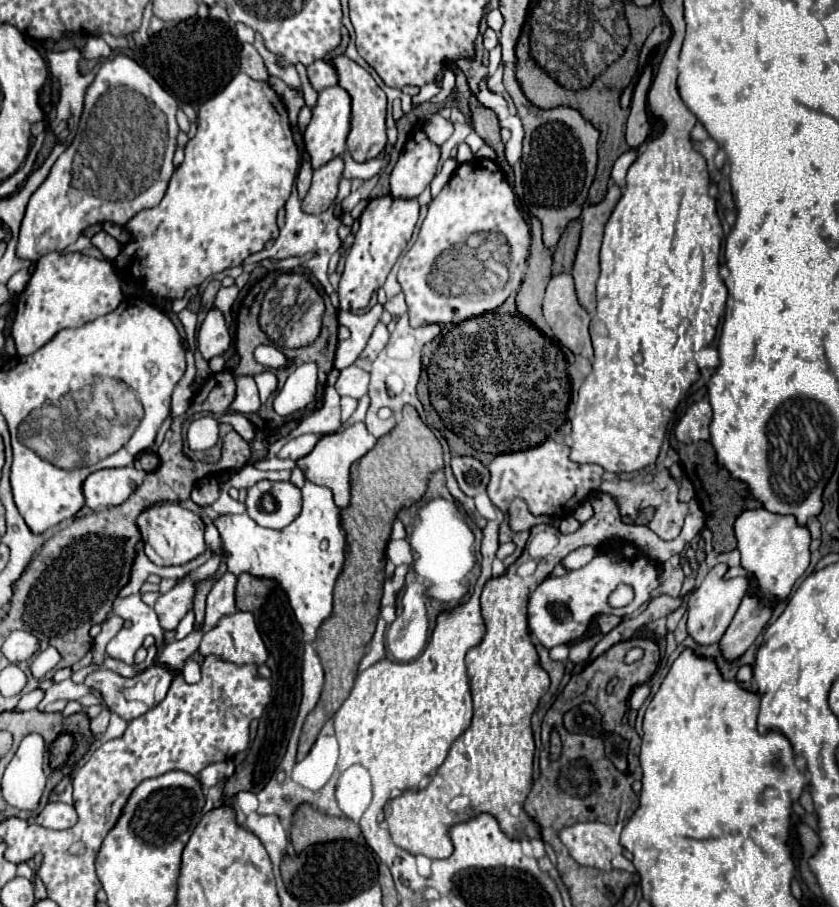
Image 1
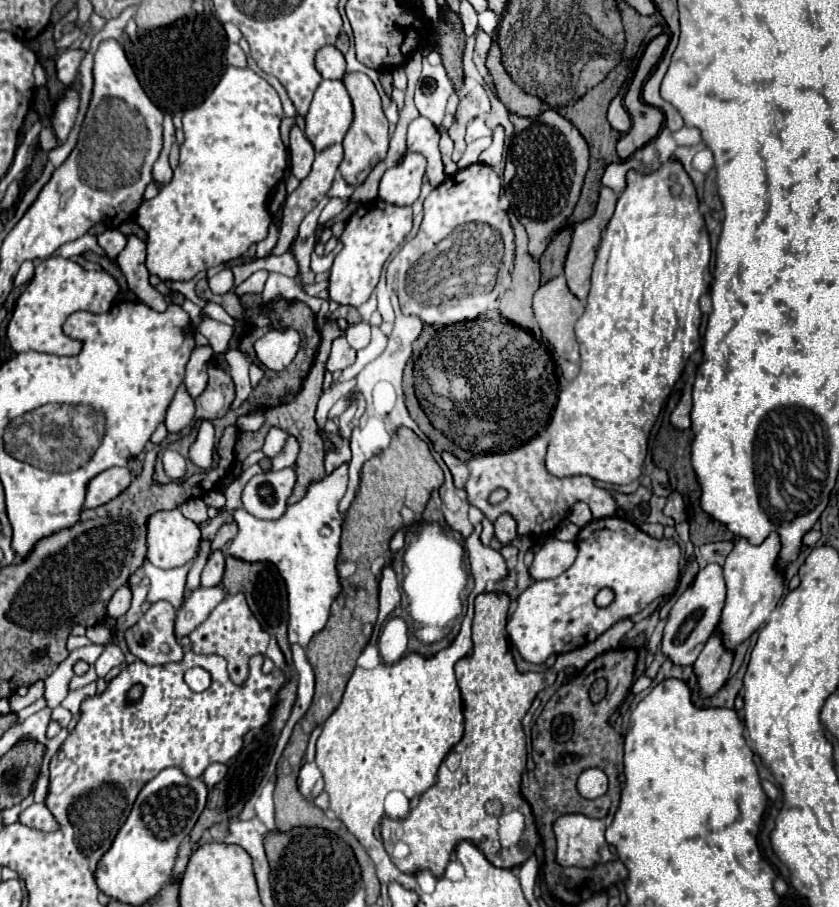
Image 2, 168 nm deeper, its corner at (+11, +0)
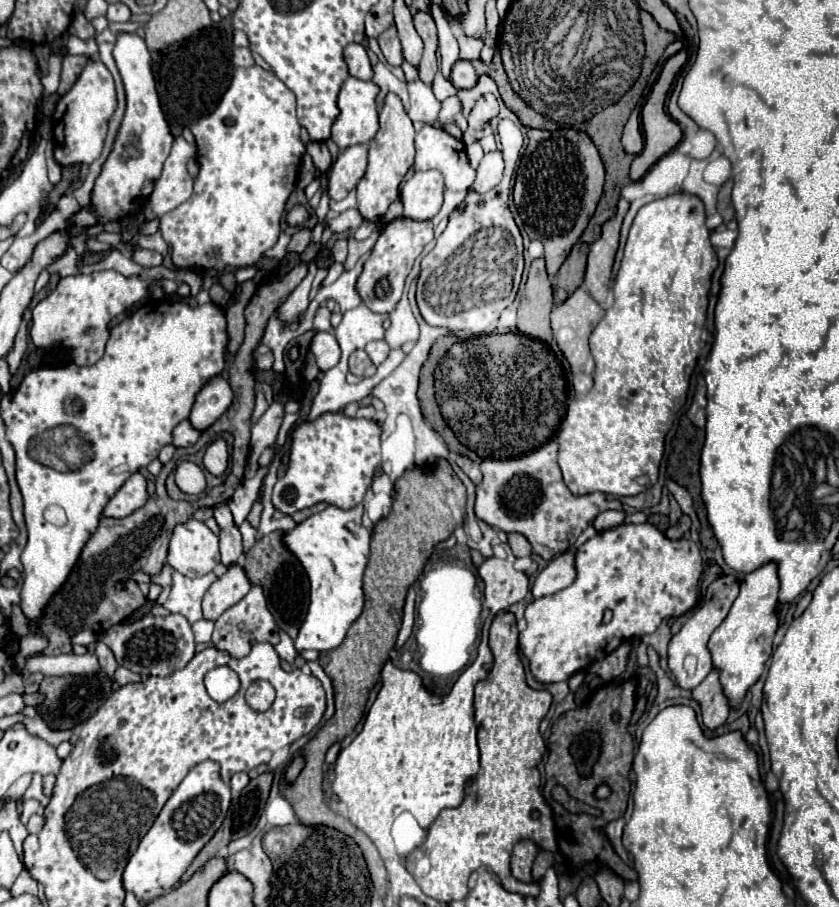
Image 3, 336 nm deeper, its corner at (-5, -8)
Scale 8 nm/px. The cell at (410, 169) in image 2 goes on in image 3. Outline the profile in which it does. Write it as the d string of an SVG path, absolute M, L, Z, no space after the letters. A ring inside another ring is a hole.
M440 171L414 173L402 187L404 217L414 221L432 219L442 207L444 177Z

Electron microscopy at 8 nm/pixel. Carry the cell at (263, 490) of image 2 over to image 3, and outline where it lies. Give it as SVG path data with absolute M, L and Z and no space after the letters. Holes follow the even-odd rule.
M342 411L322 413L314 421L306 419L298 423L290 433L292 441L290 441L290 461L286 475L278 479L274 485L274 493L272 493L274 507L284 515L294 515L296 511L302 511L316 503L328 503L340 509L352 509L358 503L362 503L372 483L370 477L374 477L374 471L380 465L380 435L382 435L382 427L378 421L346 417Z

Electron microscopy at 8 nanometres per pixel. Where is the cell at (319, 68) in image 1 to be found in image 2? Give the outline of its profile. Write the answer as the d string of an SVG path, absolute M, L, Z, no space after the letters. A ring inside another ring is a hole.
M326 45L316 53L316 71L322 75L322 79L342 79L346 71L344 55L334 47Z

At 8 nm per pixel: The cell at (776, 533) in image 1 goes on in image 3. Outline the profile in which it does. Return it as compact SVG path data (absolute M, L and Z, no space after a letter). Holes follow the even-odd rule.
M776 563L762 565L760 569L746 575L740 583L740 595L736 597L728 617L708 641L712 665L720 673L722 691L728 699L730 709L740 709L748 689L760 679L766 661L772 655L772 641L778 629L778 615L774 615L778 611L778 589L780 581Z

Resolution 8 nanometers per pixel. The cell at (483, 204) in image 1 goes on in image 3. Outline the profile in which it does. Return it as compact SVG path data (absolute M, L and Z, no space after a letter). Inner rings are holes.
M507 119L499 121L498 133L505 161L500 185L484 195L470 191L466 195L466 211L452 211L450 223L438 237L436 247L422 259L416 293L420 313L426 323L448 327L450 331L464 329L474 331L474 335L490 335L496 329L500 313L514 301L522 279L523 239L508 209L508 197L512 191L512 178L520 160L524 136L519 125ZM456 285L460 285L460 289L464 289L468 295L456 293Z

